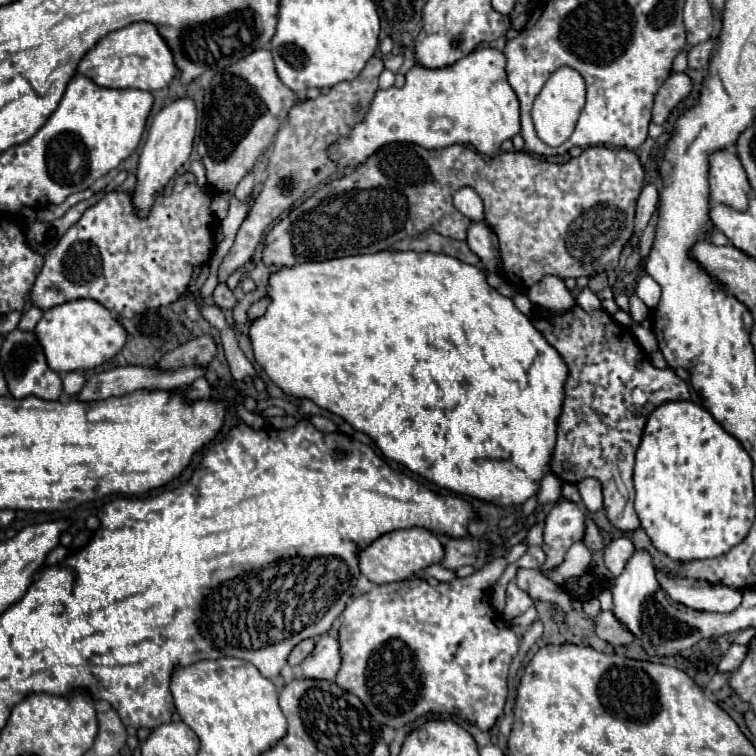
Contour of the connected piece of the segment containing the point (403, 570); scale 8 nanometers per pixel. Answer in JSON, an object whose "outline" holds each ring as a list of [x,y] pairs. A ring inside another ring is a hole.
{"outline":[[[407,528],[407,530],[391,530],[377,540],[373,540],[369,546],[359,550],[359,568],[361,574],[367,576],[375,584],[389,584],[389,582],[401,582],[405,578],[411,578],[419,570],[439,564],[443,558],[443,546],[437,540],[437,536],[425,528]]]}

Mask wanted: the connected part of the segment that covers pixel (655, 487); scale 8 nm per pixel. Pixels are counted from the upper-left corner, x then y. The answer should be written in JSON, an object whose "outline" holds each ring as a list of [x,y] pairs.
{"outline":[[[665,402],[645,424],[643,440],[635,456],[635,512],[653,546],[677,562],[717,558],[739,544],[755,520],[753,462],[743,446],[727,434],[715,418],[693,402]]]}

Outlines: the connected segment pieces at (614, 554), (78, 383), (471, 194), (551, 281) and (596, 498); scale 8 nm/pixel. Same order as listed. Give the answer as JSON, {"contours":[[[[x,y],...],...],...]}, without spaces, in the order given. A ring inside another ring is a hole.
{"contours":[[[[619,538],[619,540],[613,540],[607,548],[605,548],[605,554],[603,554],[603,560],[605,560],[605,566],[607,570],[613,574],[613,576],[619,576],[625,568],[625,562],[631,558],[631,554],[635,552],[635,546],[629,538]]],[[[67,372],[63,374],[63,390],[69,396],[77,396],[85,384],[85,378],[79,372]]],[[[469,188],[457,190],[457,194],[453,198],[453,204],[471,222],[483,222],[485,220],[485,216],[483,216],[483,202],[481,202],[481,198],[477,196],[475,190],[469,190]]],[[[545,276],[533,284],[527,290],[527,298],[533,306],[545,306],[545,310],[565,310],[565,306],[573,306],[573,296],[559,276]]],[[[585,478],[583,482],[579,482],[579,492],[583,498],[583,504],[589,512],[595,512],[603,506],[603,492],[601,492],[601,482],[595,478]]]]}

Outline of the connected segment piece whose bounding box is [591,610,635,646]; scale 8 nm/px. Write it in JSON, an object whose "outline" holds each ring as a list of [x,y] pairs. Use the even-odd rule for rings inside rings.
{"outline":[[[601,610],[591,620],[595,624],[595,634],[601,640],[607,640],[611,646],[623,646],[623,644],[635,642],[633,634],[625,634],[625,630],[621,630],[621,622],[617,622],[617,618],[613,618],[613,612]]]}

